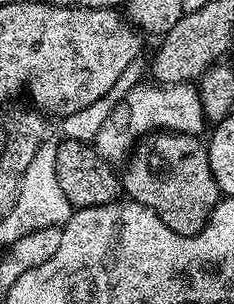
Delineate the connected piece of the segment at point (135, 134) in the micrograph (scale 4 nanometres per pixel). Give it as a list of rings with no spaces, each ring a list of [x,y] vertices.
[[[142,83],[136,85],[121,100],[119,107],[115,107],[115,111],[111,111],[111,115],[107,115],[107,123],[103,123],[103,127],[99,127],[95,148],[99,156],[107,162],[124,162],[132,153],[133,146],[143,137],[148,137],[158,131],[197,135],[202,132],[201,128],[206,128],[206,125],[203,105],[200,102],[196,84]]]

